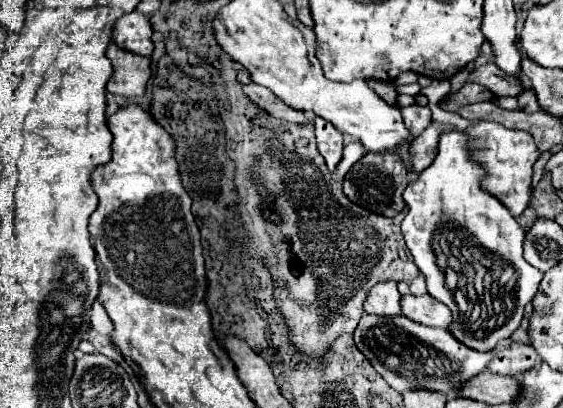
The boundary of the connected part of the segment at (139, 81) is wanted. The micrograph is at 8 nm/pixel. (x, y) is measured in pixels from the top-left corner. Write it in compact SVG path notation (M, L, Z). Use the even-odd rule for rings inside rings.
M115 43L109 45L107 57L113 63L113 75L107 83L107 91L121 97L145 95L145 85L151 79L151 61L135 53L119 49Z

